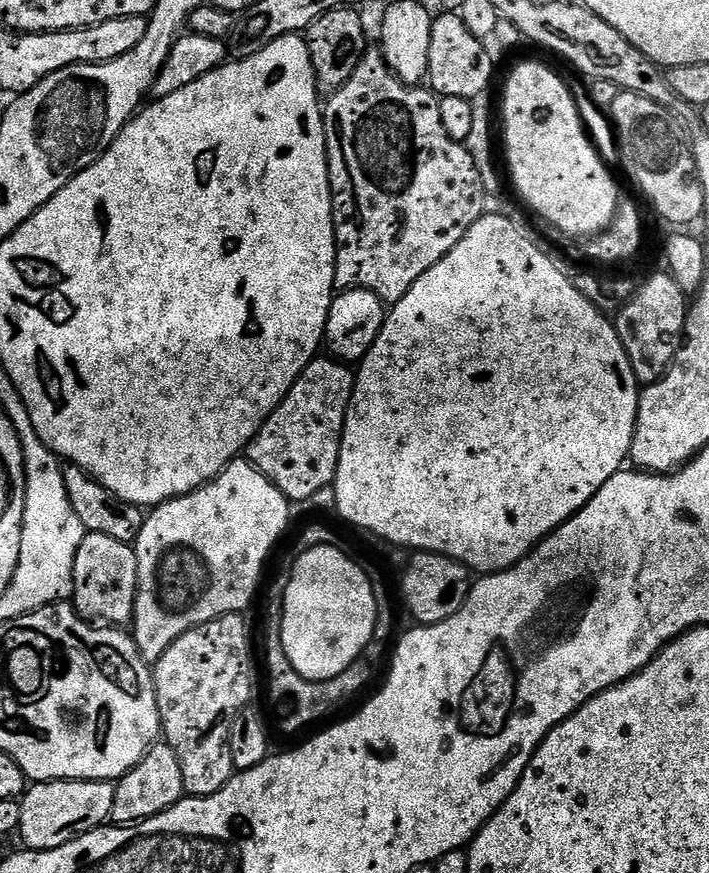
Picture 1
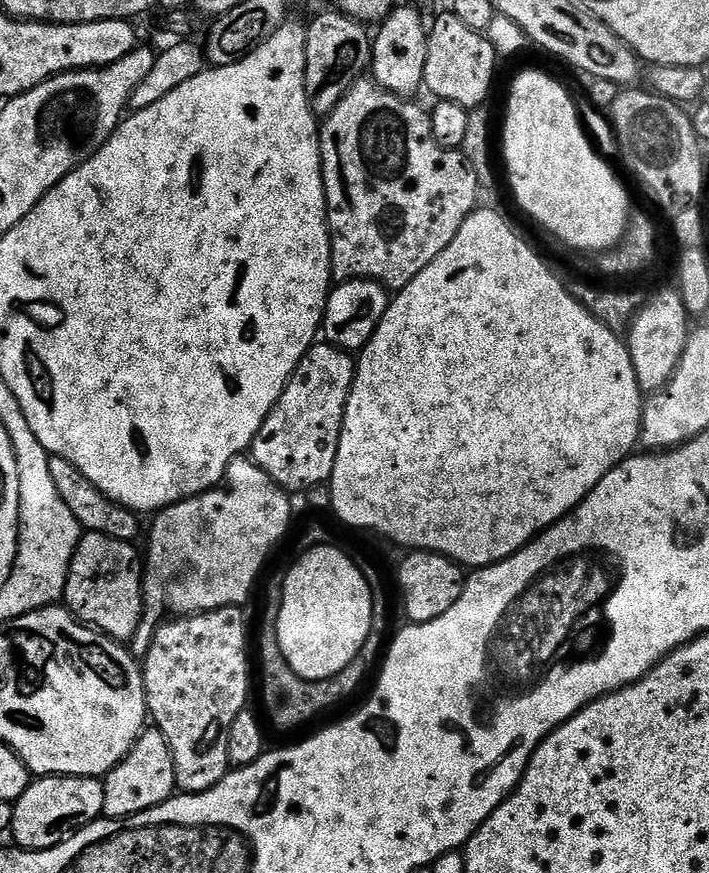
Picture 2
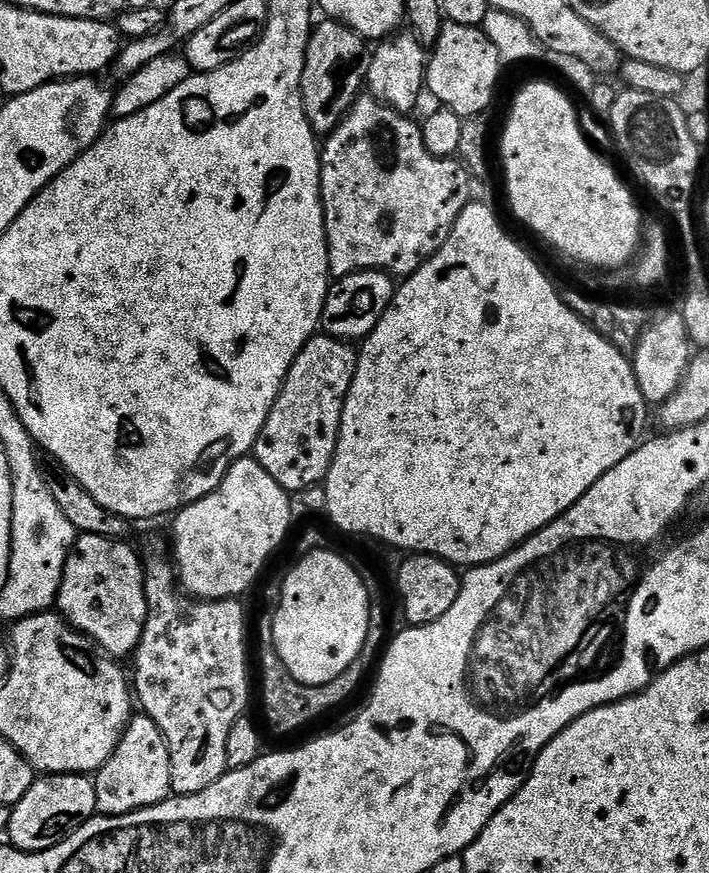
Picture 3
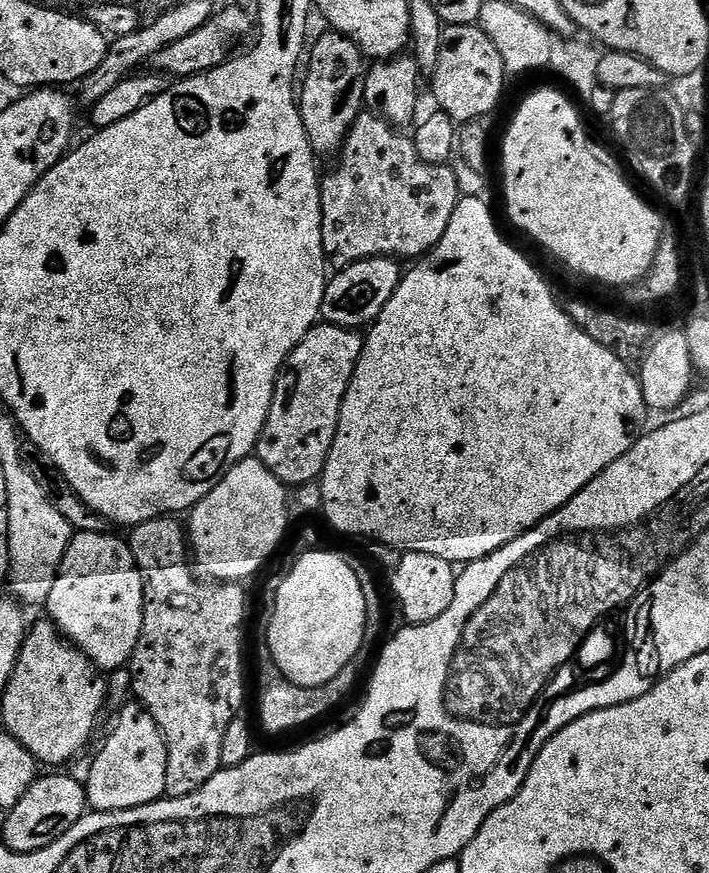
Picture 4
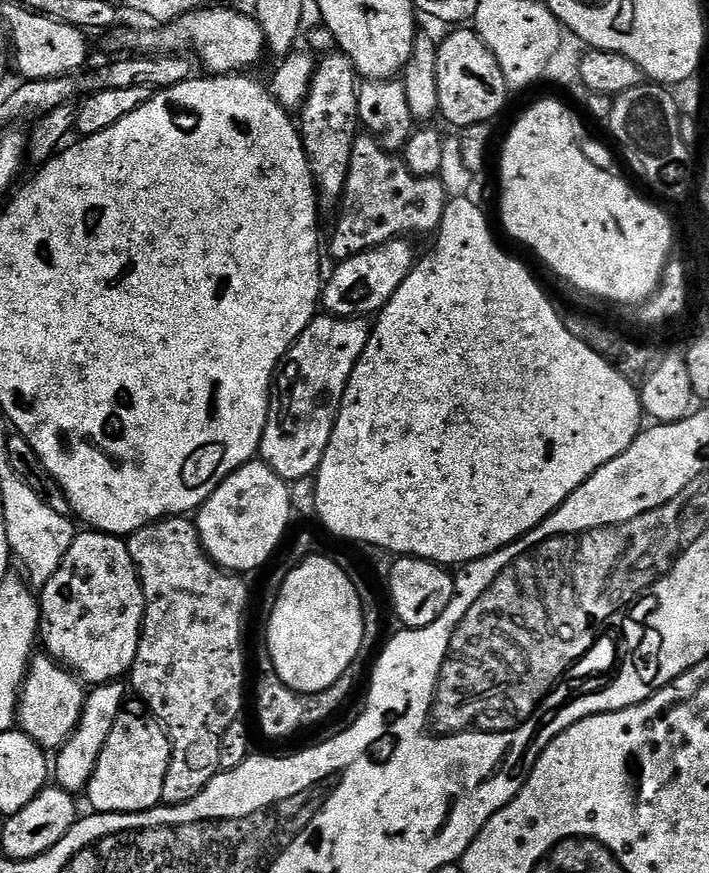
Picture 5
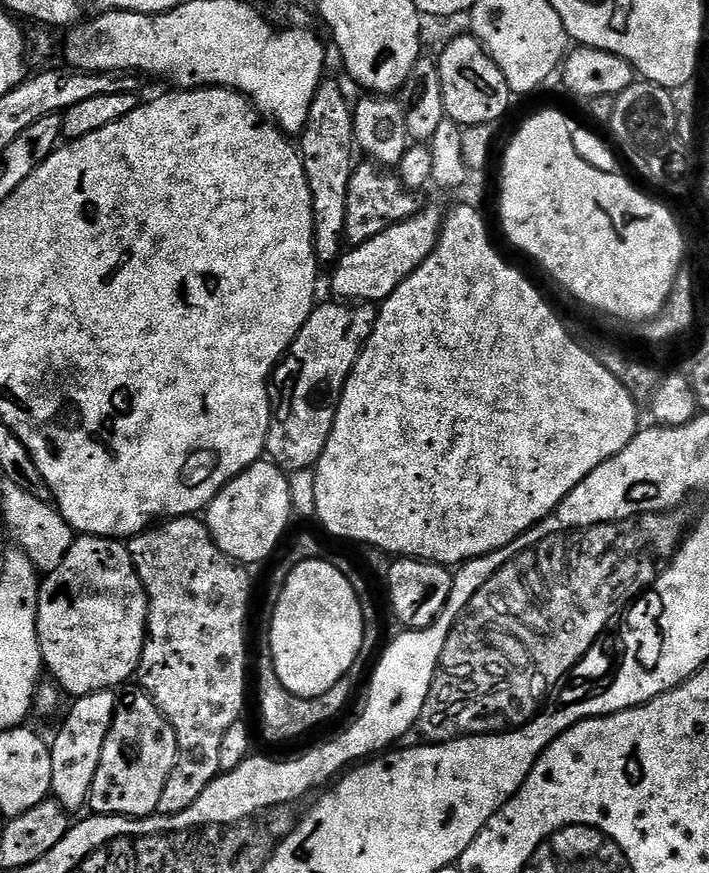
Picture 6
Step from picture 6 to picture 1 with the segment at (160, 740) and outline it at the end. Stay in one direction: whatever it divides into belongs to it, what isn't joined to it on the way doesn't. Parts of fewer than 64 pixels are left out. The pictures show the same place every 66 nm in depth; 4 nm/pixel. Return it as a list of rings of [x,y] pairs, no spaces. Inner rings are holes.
[[[157,742],[127,774],[115,781],[114,806],[110,817],[116,826],[138,824],[140,821],[164,812],[185,795],[182,768],[175,749],[167,742]]]

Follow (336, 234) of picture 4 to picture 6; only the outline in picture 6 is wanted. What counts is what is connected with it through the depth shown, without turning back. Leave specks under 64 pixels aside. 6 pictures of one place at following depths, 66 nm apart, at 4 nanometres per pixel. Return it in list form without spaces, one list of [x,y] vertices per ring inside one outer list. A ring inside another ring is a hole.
[[[357,163],[352,170],[352,177],[350,178],[350,190],[348,191],[348,197],[346,198],[346,226],[344,227],[344,239],[347,241],[349,245],[355,246],[361,244],[362,242],[366,242],[370,238],[374,238],[378,234],[382,234],[382,230],[386,230],[390,226],[394,226],[398,222],[402,222],[403,220],[409,220],[411,216],[416,215],[417,212],[420,211],[422,204],[421,201],[416,201],[418,198],[417,193],[415,191],[409,191],[404,185],[401,184],[399,175],[393,174],[392,176],[388,172],[383,172],[380,168],[375,168],[372,164],[360,164]]]

